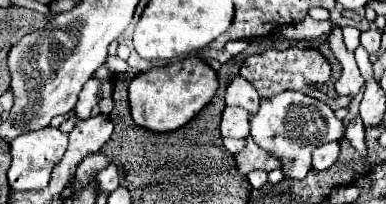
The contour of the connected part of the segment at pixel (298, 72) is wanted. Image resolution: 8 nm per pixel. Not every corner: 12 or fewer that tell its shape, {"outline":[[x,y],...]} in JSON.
{"outline":[[268,49],[240,65],[240,77],[261,98],[300,91],[346,107],[312,89],[330,77],[328,61],[314,49]]}

